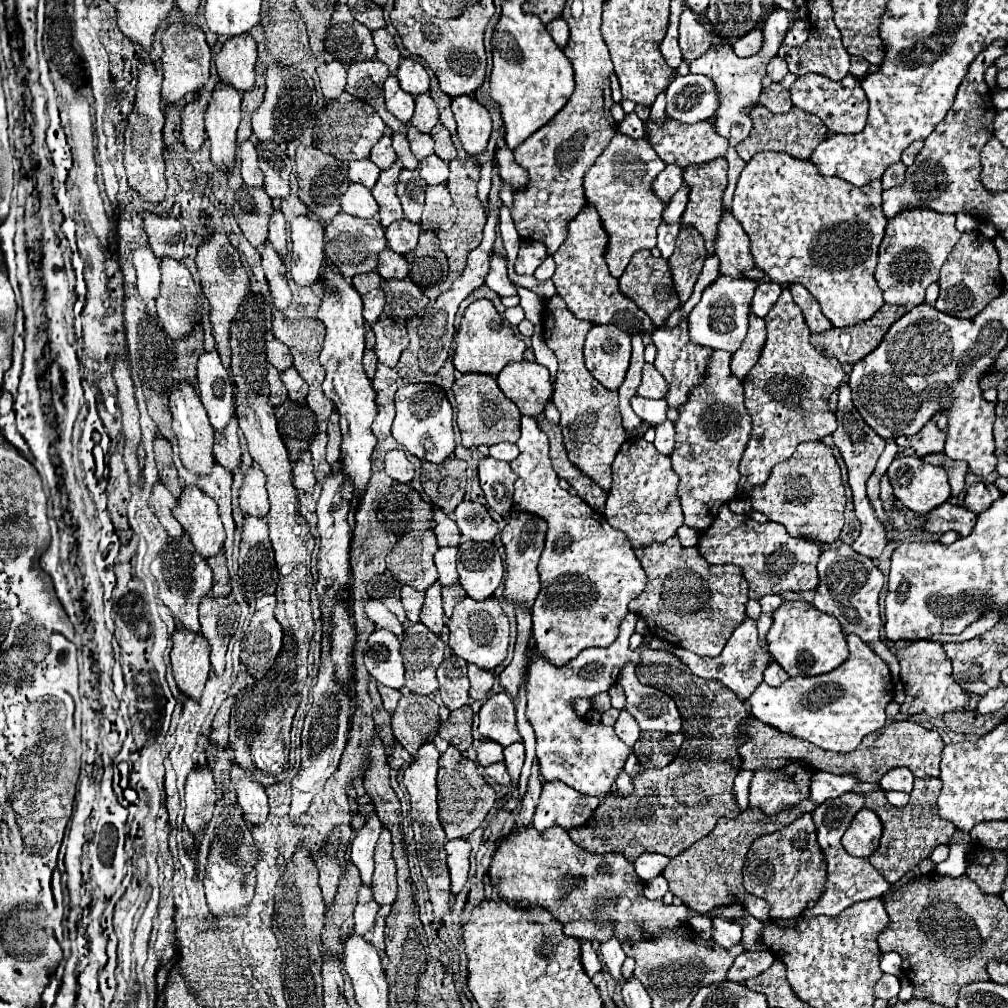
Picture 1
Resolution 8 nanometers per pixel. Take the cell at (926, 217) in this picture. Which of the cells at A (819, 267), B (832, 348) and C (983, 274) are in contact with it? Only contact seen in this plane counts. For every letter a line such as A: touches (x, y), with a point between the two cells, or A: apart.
A: touches (877, 261)
B: touches (894, 303)
C: touches (948, 256)

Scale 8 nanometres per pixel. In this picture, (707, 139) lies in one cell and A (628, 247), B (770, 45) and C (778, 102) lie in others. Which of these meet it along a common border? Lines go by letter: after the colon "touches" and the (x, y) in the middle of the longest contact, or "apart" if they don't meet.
A: touches (654, 151)
B: touches (721, 135)
C: apart

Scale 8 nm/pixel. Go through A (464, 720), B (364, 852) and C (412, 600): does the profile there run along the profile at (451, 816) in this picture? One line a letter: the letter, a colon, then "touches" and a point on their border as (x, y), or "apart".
A: touches (456, 748)
B: apart
C: apart

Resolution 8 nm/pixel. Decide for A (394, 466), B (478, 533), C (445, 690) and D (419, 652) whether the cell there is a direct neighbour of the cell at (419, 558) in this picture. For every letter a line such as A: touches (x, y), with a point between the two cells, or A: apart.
A: apart
B: apart
C: apart
D: apart

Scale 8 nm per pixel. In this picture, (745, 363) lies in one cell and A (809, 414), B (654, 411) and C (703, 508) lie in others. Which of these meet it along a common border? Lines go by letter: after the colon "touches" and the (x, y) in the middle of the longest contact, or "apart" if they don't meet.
A: touches (761, 351)
B: apart
C: touches (731, 370)

